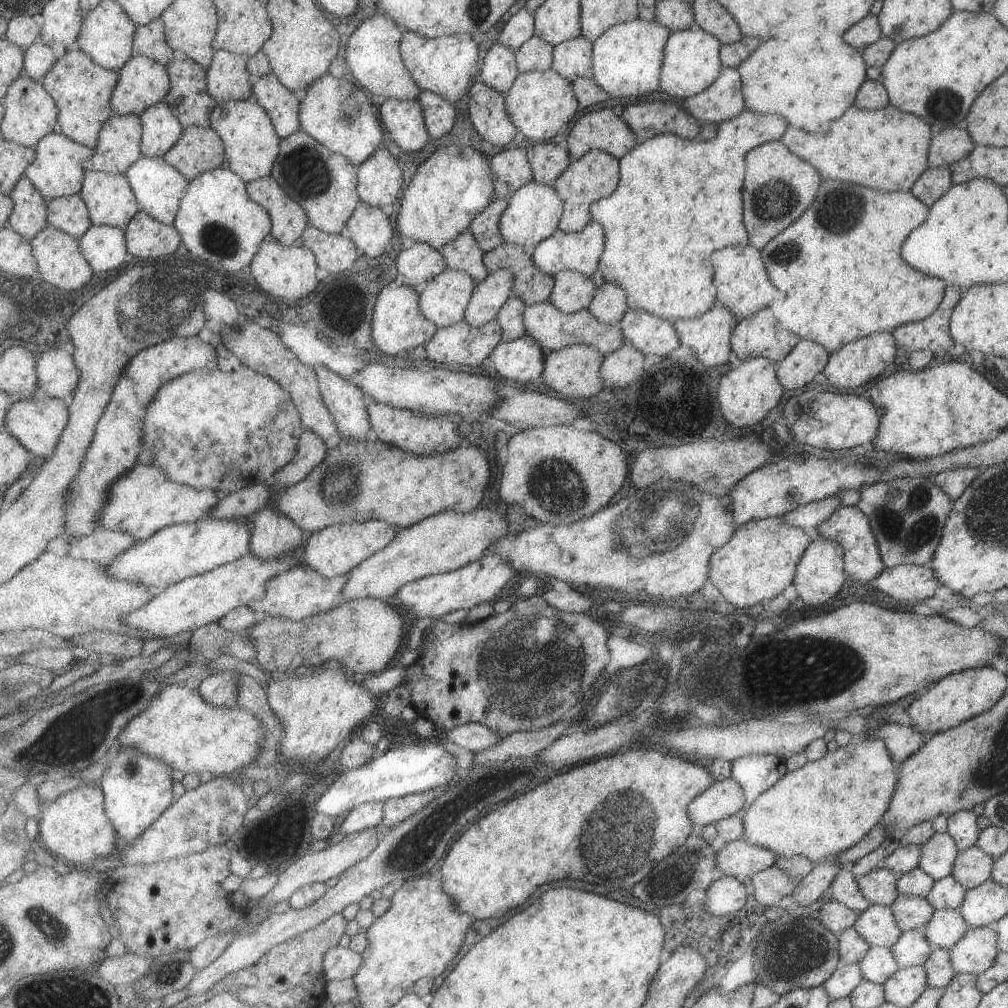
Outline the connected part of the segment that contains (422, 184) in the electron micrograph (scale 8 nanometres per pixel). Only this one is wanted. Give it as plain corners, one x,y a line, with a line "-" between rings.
457,144
449,148
439,148
433,156
430,156
421,168
417,170
408,187
403,191
400,208
396,210
396,226
399,228
399,236
412,238
415,241
428,242
439,252
443,248
459,238
459,235
471,229
477,237
485,252
495,250
503,244
505,238
501,234
501,222
503,213
510,205
510,199
501,198
496,194
496,178
491,161
485,154
471,146

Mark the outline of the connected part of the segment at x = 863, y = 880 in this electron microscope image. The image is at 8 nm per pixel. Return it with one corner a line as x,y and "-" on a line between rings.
879,866
856,877
856,882
861,894
870,904
889,906
899,896
895,886
898,877
891,870

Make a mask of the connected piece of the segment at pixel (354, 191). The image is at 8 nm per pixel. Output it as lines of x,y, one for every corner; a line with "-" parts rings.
301,130
281,140
281,152
272,176
307,211
311,226
329,234
346,233
347,222
360,205
359,169
343,154
329,150

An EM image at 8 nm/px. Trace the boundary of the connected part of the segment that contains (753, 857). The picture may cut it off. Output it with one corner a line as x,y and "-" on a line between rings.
739,838
725,842
722,848
715,853
715,866
725,876
741,879
765,870
773,865
775,859
773,852

